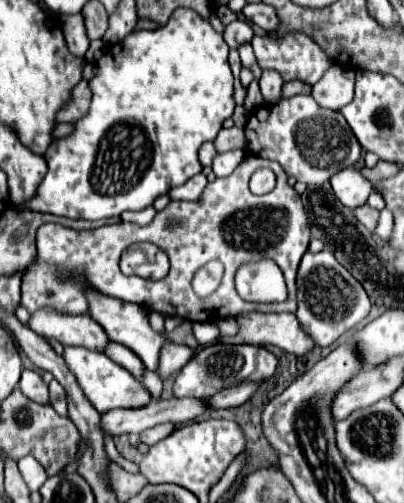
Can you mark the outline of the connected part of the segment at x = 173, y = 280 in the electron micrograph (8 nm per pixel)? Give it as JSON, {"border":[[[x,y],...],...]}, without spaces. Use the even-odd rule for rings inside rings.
{"border":[[[246,156],[244,162],[226,178],[216,178],[214,182],[210,182],[200,200],[190,202],[190,200],[180,200],[180,202],[170,202],[164,210],[156,212],[154,220],[148,226],[138,226],[132,222],[120,222],[120,224],[112,224],[112,226],[102,226],[96,230],[72,230],[66,228],[62,224],[44,224],[38,228],[36,234],[36,248],[40,242],[40,254],[36,254],[36,260],[28,266],[28,270],[24,272],[22,278],[22,304],[28,308],[28,312],[36,310],[36,306],[60,306],[60,310],[68,310],[70,314],[88,314],[88,298],[84,294],[86,288],[96,290],[104,296],[110,298],[118,298],[122,302],[136,302],[146,306],[148,310],[160,312],[164,316],[172,316],[172,310],[178,318],[184,318],[188,322],[208,322],[210,318],[228,318],[228,316],[238,316],[240,312],[294,312],[296,310],[296,270],[300,264],[302,254],[308,248],[310,242],[310,226],[306,220],[306,212],[302,206],[302,200],[298,196],[298,192],[286,182],[288,176],[284,172],[284,168],[278,162],[272,160],[262,160],[256,156]],[[256,168],[270,168],[276,174],[276,188],[270,194],[264,196],[254,196],[248,190],[248,180],[250,174]],[[134,242],[152,242],[156,246],[160,246],[168,258],[170,258],[170,272],[166,276],[166,280],[146,280],[146,278],[136,278],[136,276],[124,276],[120,272],[120,254]],[[260,258],[272,258],[280,268],[282,274],[286,278],[288,284],[288,298],[284,302],[278,304],[252,304],[242,300],[236,294],[234,288],[234,272],[240,264],[250,262],[250,260],[260,260]],[[210,260],[220,260],[224,264],[224,278],[220,288],[210,294],[208,298],[198,298],[192,290],[192,278],[194,274],[208,264]]]}

